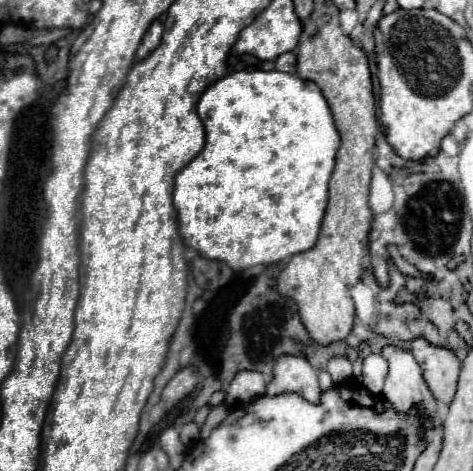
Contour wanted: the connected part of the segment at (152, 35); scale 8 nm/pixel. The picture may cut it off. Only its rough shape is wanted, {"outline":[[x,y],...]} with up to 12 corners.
{"outline":[[156,22],[144,34],[136,60],[144,58],[162,40],[162,24]]}

